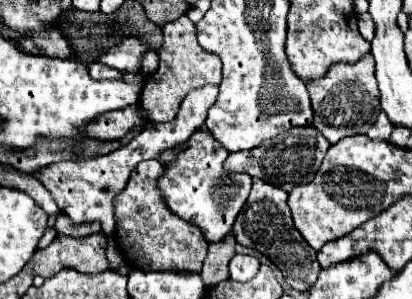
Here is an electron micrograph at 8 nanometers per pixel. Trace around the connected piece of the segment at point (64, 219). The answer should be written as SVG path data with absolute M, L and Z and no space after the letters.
M58 214L54 226L56 226L58 234L66 234L66 236L88 236L88 234L100 232L100 224L98 222L92 222L92 224L72 224L72 220L66 214Z

